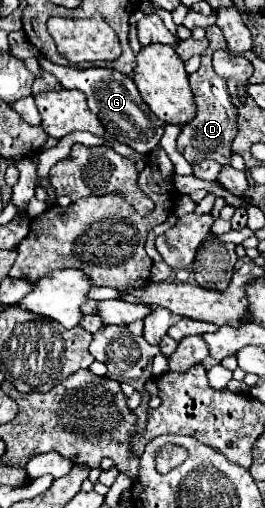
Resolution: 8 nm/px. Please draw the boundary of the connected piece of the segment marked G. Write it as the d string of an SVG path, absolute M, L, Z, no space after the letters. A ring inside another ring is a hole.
M41 55L37 57L37 60L41 65L41 69L55 75L57 81L65 89L79 89L79 91L85 93L91 111L101 119L105 131L115 135L119 143L125 143L125 145L133 147L137 153L143 153L143 155L147 155L149 151L153 151L159 145L159 139L161 139L161 135L165 131L165 123L161 119L157 119L155 113L151 113L147 103L141 99L141 93L137 91L133 79L129 79L127 75L121 75L121 73L117 73L113 69L99 69L99 67L73 69L73 67L55 65L55 63L47 61ZM143 117L149 119L151 125L139 125L139 123L143 123Z

